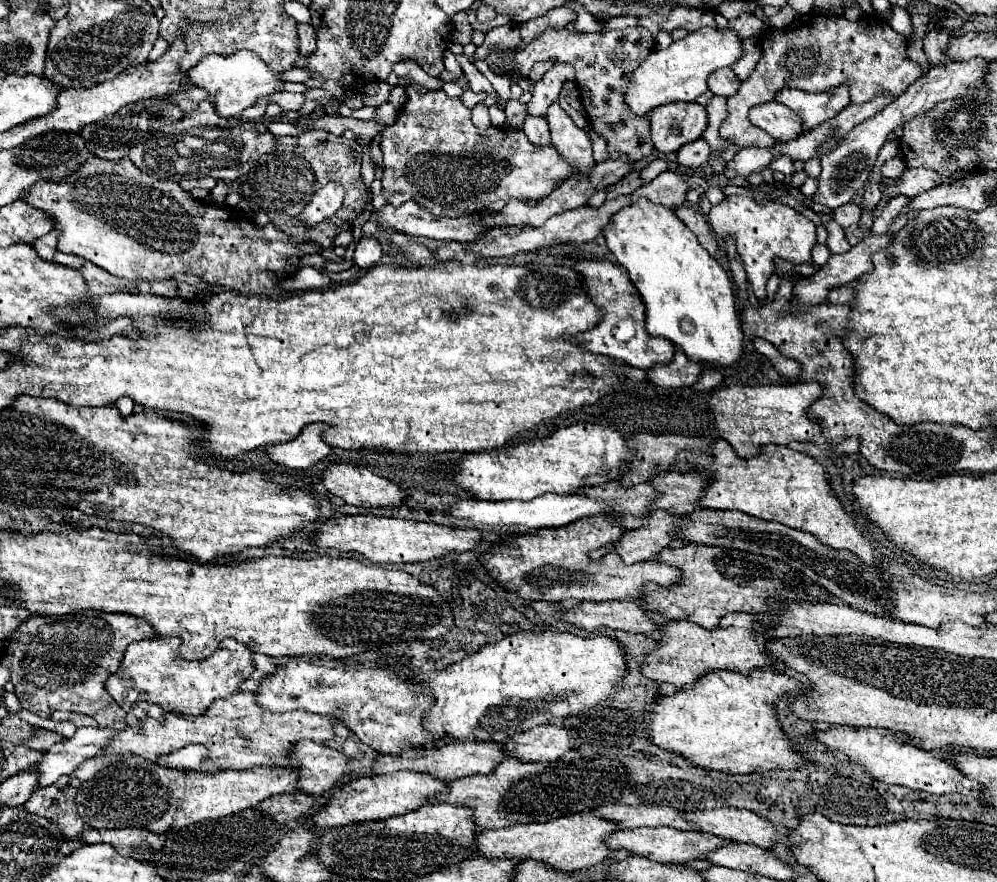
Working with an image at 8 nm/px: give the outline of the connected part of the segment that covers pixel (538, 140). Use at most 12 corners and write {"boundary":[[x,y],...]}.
{"boundary":[[531,114],[523,132],[535,146],[551,144],[545,118]]}

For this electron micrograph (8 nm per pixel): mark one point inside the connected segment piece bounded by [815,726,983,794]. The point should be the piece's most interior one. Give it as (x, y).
(886, 756)

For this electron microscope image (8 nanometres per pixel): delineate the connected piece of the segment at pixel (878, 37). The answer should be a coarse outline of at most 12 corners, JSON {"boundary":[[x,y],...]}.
{"boundary":[[817,12],[761,36],[757,68],[727,98],[717,160],[775,140],[749,108],[781,88],[851,104],[901,96],[919,76],[887,22]]}

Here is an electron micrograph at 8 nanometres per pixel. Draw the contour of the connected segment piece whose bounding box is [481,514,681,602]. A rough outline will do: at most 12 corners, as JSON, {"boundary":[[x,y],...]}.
{"boundary":[[621,514],[545,528],[481,564],[527,600],[639,600],[681,570],[615,550]]}

